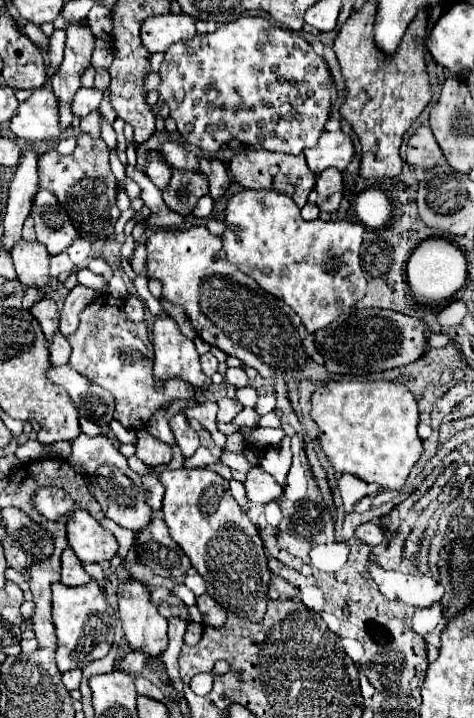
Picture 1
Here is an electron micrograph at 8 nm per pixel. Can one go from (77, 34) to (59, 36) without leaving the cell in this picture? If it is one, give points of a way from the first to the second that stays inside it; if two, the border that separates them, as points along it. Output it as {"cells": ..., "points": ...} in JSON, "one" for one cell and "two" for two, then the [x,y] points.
{"cells":"two","points":[[49,79],[55,74],[55,71],[58,71],[60,69],[65,49],[65,41],[67,38],[66,30]]}

